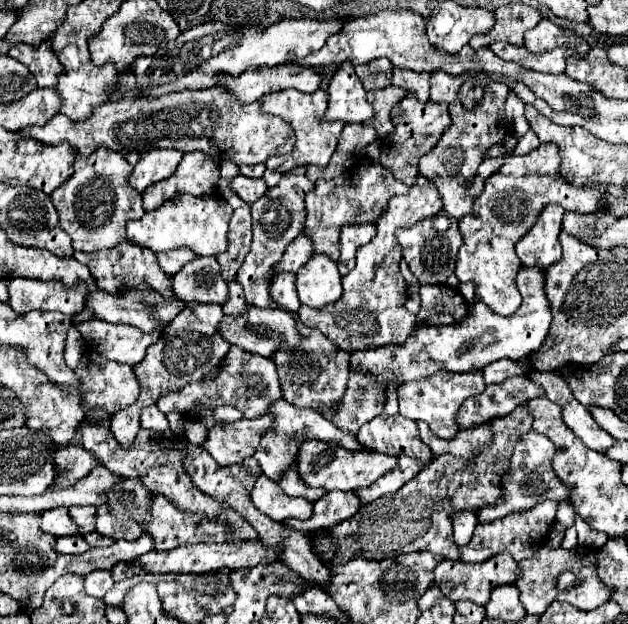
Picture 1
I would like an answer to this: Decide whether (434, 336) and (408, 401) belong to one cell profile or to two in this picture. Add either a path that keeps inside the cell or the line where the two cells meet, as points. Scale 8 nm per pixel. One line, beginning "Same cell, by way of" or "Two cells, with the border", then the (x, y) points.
Two cells, with the border (399, 384), (431, 377), (438, 373), (439, 370), (448, 370), (449, 372), (456, 373), (482, 370)

